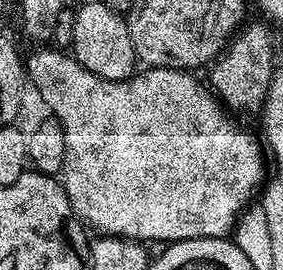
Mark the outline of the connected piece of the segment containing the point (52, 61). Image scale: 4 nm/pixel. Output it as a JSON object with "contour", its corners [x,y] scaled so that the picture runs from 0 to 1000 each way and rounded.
{"contour":[[[131,174],[117,200],[95,211],[95,285],[113,326],[131,330],[166,381],[177,422],[198,433],[219,463],[233,522],[233,581],[208,644],[208,667],[230,693],[230,719],[258,770],[258,800],[311,841],[332,867],[378,878],[449,878],[463,893],[530,900],[608,900],[703,885],[707,878],[806,881],[837,830],[841,804],[859,778],[898,741],[901,719],[926,696],[943,656],[943,596],[929,578],[929,537],[880,493],[862,493],[813,430],[792,389],[721,311],[693,300],[678,267],[650,256],[548,256],[516,252],[509,263],[473,267],[445,300],[382,300],[322,263],[307,263],[240,193],[198,174]]]}

